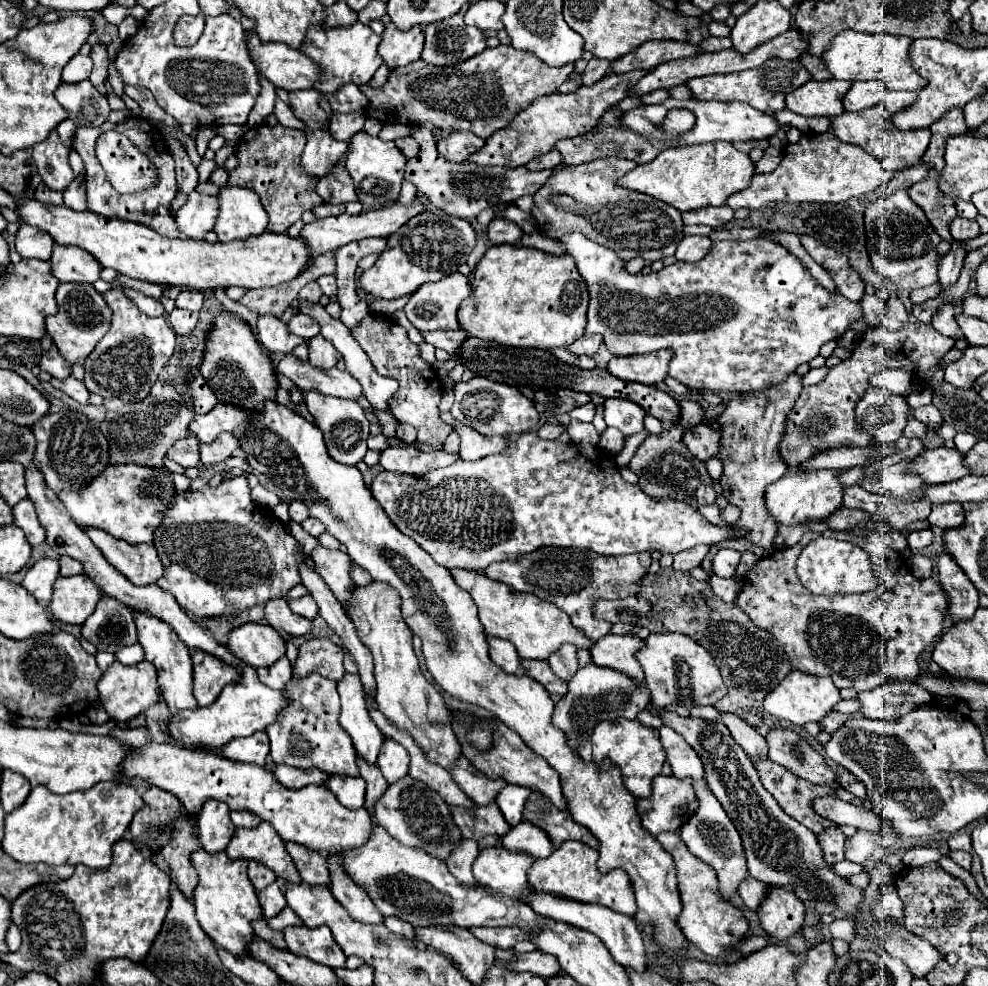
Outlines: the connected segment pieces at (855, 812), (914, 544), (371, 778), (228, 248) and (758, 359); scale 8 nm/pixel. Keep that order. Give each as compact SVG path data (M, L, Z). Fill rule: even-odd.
M820 796L818 800L812 800L812 808L814 808L814 812L818 812L820 816L824 816L826 820L830 820L838 826L850 824L860 830L884 828L882 820L872 810L868 810L862 804L842 802L836 796Z
M916 530L916 532L910 532L906 540L912 550L920 550L932 542L932 532L930 530Z
M358 756L356 762L358 762L358 768L360 768L360 776L368 784L368 788L366 788L366 810L370 814L374 814L372 812L374 810L374 800L378 800L378 796L382 796L388 782L386 782L386 778L382 776L382 772L380 772L380 768L376 764L366 762L362 756Z
M34 198L16 200L16 214L22 222L36 226L52 236L52 240L60 246L78 246L90 252L102 268L114 268L118 274L128 278L138 278L146 282L154 282L160 286L184 286L192 290L212 290L216 286L244 286L264 288L278 286L282 282L294 280L300 272L312 266L310 250L304 238L264 232L262 236L254 236L246 244L238 242L204 242L204 240L170 240L158 236L144 224L124 222L120 218L106 218L94 214L90 210L76 212L72 208L52 206L38 202Z
M580 232L564 234L558 238L566 252L576 260L576 268L580 276L584 278L588 292L590 292L590 308L588 308L588 324L586 332L588 334L602 334L606 348L614 356L632 356L632 354L646 354L654 352L660 348L672 348L674 350L674 360L670 362L668 374L682 382L684 386L696 388L696 390L716 390L716 392L756 392L756 390L766 390L778 382L782 382L788 374L792 374L800 364L810 362L814 356L818 356L820 346L826 344L832 338L840 338L846 330L850 330L850 324L854 320L864 320L862 318L862 306L846 300L842 294L830 294L826 292L808 272L808 268L794 256L790 254L782 244L776 244L766 238L756 238L748 242L714 242L710 254L700 260L700 262L674 262L672 266L664 266L660 272L648 272L648 274L628 274L626 272L626 262L618 258L618 254L606 246L600 246L592 242L590 238L582 236Z

